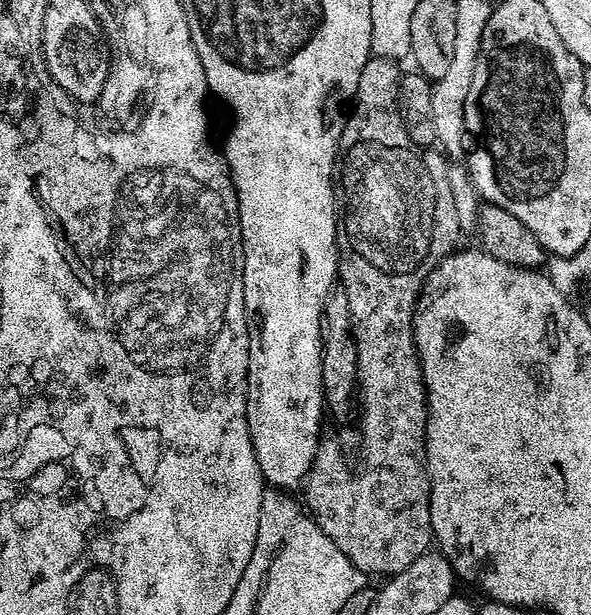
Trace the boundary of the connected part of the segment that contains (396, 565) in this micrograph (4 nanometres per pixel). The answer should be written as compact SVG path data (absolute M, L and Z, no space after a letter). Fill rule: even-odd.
M371 56L369 60L364 64L364 68L360 72L360 84L356 88L352 99L352 107L354 111L348 114L342 127L342 139L338 141L337 153L340 155L340 173L337 175L336 182L340 187L340 205L336 210L336 217L338 220L338 278L340 279L340 289L348 296L348 308L352 308L352 328L354 329L354 339L356 340L356 352L358 353L358 385L356 387L356 398L360 403L360 410L362 406L362 463L359 466L350 466L350 462L346 459L346 454L337 446L334 442L326 442L326 440L319 441L318 451L314 457L314 463L312 468L306 473L306 480L304 483L304 491L306 490L306 502L304 501L305 509L308 511L311 518L313 518L315 524L321 528L333 544L336 544L340 551L344 552L348 560L356 566L356 568L363 571L367 576L373 576L373 574L382 574L381 576L393 576L404 572L404 568L408 568L408 564L412 564L412 560L416 560L420 555L427 553L432 546L432 535L434 529L432 528L432 512L430 511L430 477L426 471L426 384L422 380L422 365L418 359L418 349L414 343L414 306L418 303L418 294L422 290L422 285L426 282L426 278L437 266L439 266L445 258L459 245L458 237L460 237L460 231L458 229L458 221L456 220L456 203L452 200L452 187L448 184L448 162L445 157L437 149L426 148L412 144L412 140L408 136L406 131L406 123L400 113L400 107L398 105L398 84L400 81L400 69L398 70L399 63L393 58L380 58L377 56Z

